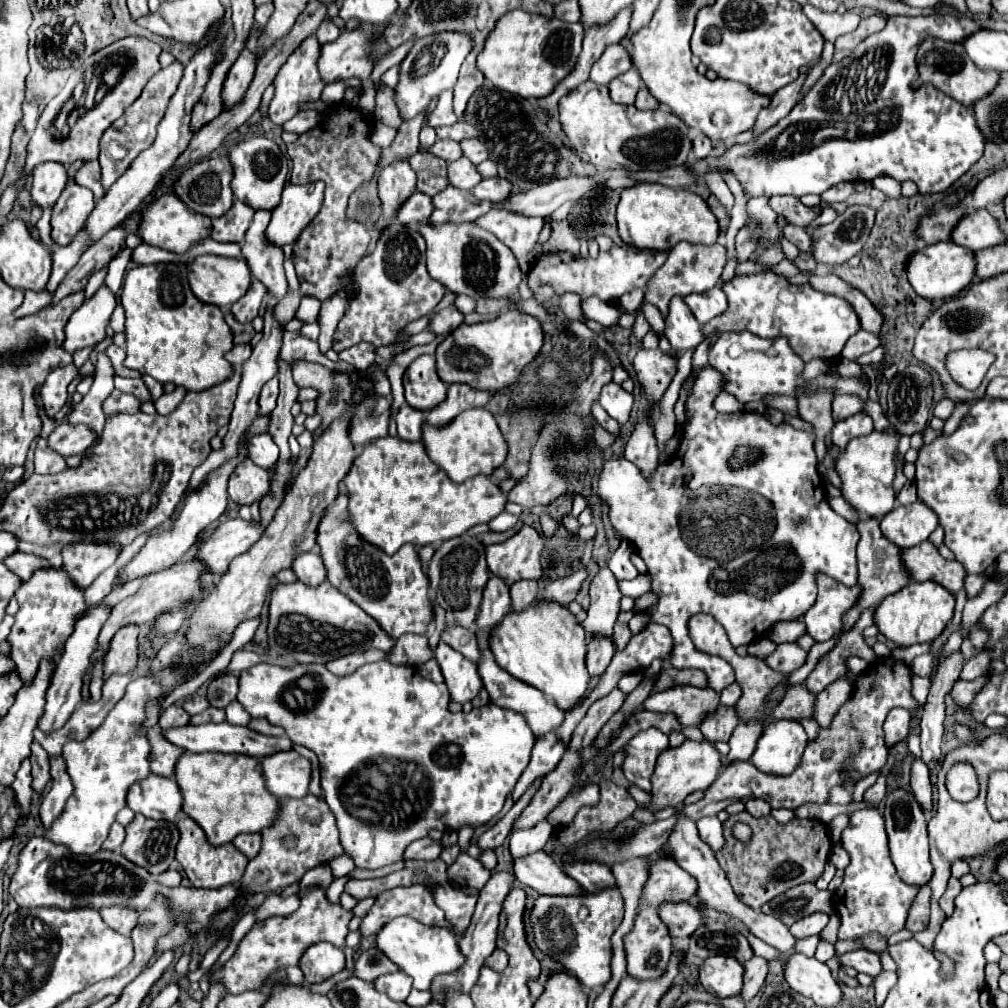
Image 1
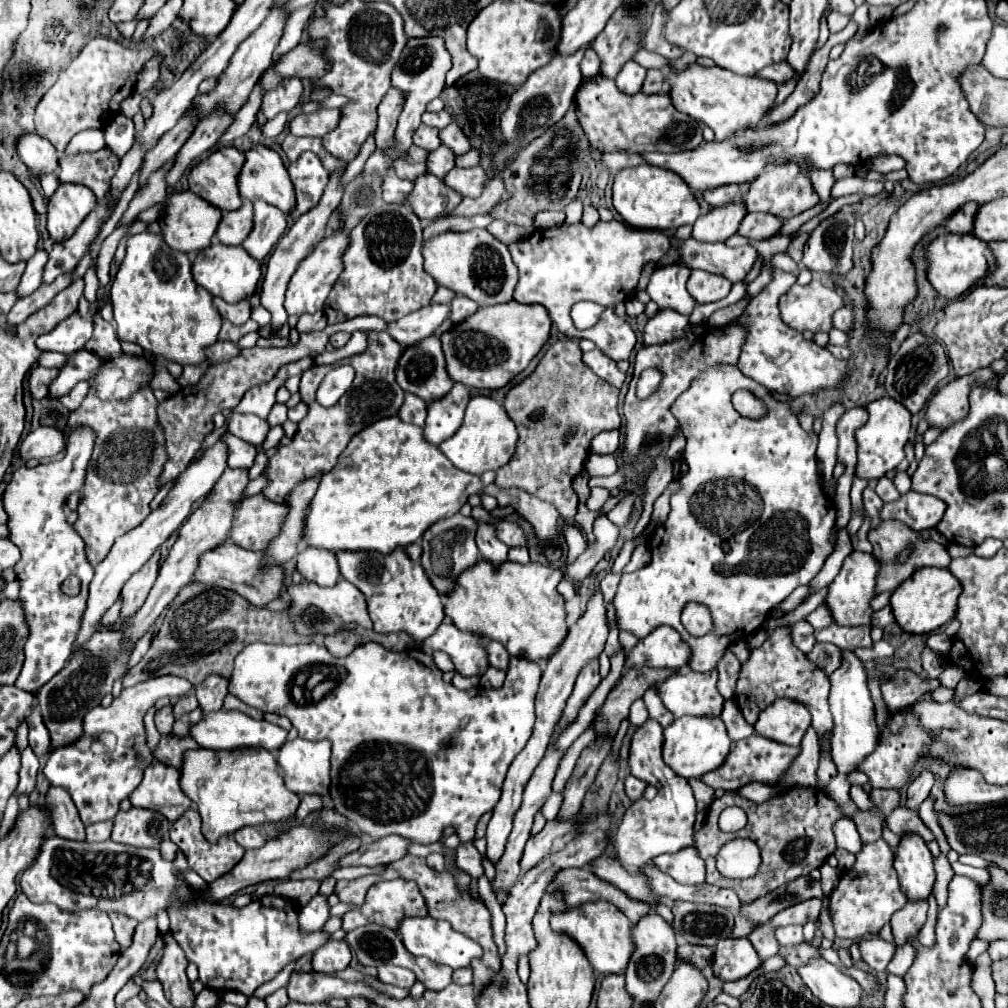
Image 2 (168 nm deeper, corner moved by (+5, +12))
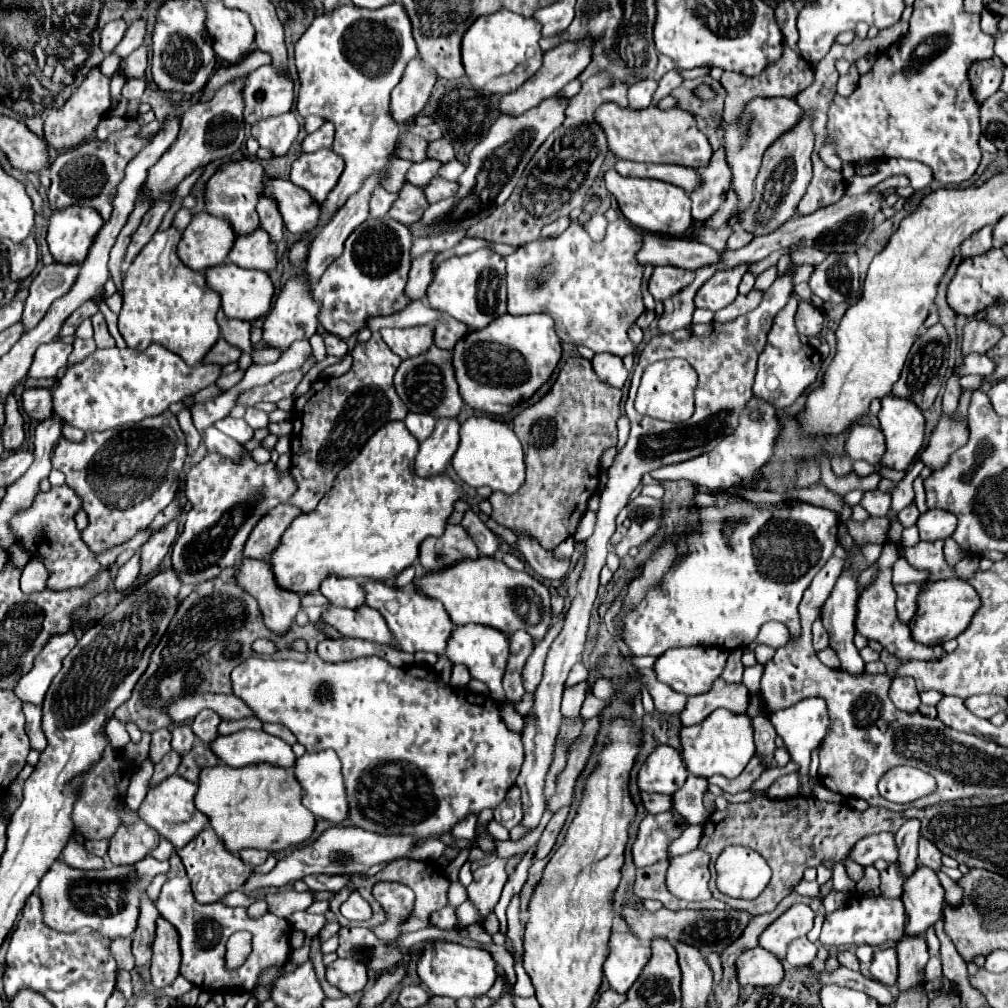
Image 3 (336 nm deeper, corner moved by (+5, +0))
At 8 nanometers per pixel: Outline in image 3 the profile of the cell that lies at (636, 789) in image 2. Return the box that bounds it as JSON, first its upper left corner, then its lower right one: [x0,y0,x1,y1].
[643,793,673,813]

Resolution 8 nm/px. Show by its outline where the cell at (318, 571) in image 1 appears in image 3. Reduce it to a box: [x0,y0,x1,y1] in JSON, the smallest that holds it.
[321,577,365,609]

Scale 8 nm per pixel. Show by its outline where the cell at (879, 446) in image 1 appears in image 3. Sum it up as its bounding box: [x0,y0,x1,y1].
[879,395,925,471]

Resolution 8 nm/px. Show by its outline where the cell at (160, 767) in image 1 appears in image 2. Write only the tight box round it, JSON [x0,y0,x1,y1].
[153,733,199,769]

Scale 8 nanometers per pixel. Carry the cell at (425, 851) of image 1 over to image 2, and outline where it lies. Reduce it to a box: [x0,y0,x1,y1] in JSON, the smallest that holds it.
[341,835,411,867]

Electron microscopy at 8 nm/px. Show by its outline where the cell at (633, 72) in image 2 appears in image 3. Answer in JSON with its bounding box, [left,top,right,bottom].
[629,79,657,109]

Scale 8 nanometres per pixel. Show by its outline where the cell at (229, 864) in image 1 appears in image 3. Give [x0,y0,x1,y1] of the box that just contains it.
[179,829,251,903]

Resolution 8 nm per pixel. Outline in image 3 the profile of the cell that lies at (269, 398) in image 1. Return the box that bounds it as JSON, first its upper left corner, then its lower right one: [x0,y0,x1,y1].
[243,407,269,429]

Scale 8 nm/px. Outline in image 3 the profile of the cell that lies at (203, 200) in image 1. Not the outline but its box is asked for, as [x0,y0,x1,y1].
[205,161,265,233]

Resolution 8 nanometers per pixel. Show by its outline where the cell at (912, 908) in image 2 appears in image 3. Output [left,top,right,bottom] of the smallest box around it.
[897,937,929,991]

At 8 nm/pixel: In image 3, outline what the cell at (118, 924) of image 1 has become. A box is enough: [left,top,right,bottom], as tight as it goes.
[109,939,135,971]

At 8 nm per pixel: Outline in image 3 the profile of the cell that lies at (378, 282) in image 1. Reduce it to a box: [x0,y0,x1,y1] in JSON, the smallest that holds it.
[313,217,413,337]

